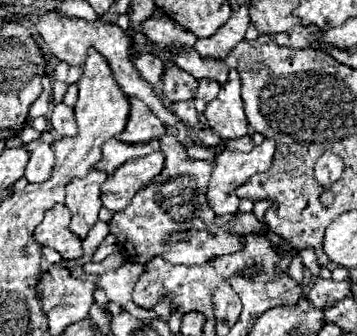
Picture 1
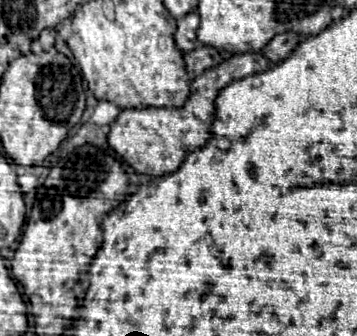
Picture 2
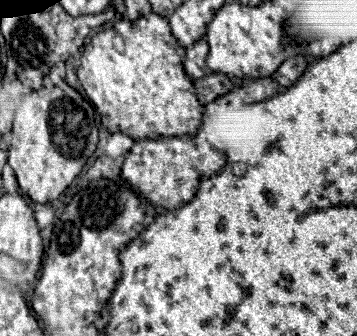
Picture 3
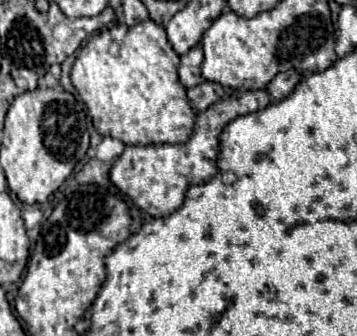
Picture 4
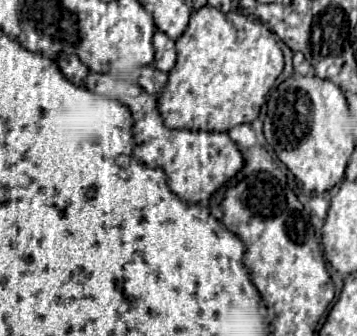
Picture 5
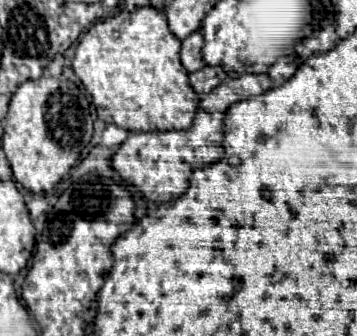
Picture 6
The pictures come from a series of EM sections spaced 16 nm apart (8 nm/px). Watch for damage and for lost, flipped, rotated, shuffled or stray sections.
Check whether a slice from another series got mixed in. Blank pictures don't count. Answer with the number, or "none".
1

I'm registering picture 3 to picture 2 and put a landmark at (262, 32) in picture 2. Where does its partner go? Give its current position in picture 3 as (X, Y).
(272, 56)

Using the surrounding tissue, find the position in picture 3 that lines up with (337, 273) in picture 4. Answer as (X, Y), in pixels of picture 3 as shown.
(352, 258)

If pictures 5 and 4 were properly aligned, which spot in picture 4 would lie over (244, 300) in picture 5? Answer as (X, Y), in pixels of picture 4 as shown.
(104, 314)

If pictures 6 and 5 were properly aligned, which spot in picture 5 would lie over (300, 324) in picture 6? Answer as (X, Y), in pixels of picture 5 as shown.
(56, 324)

